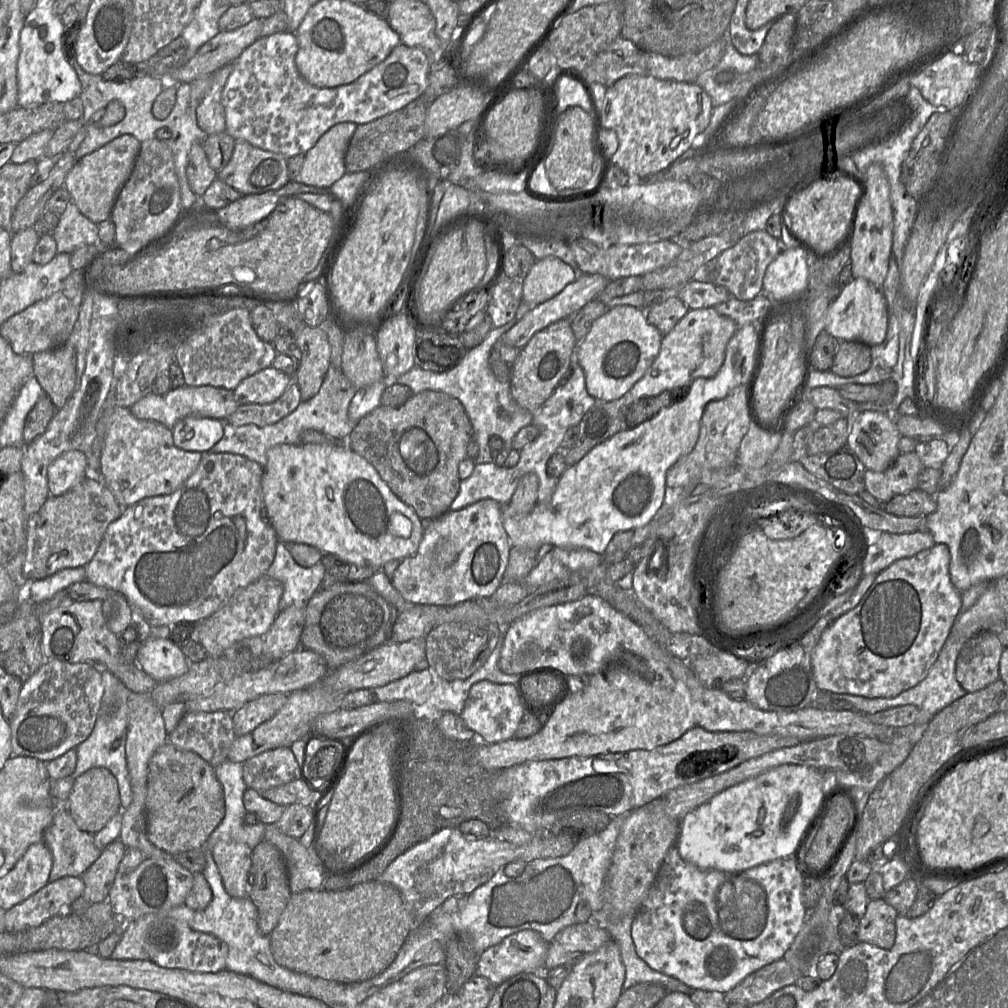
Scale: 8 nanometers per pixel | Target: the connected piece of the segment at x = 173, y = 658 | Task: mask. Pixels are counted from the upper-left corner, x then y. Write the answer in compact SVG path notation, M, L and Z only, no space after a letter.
M147 636L136 655L137 666L158 683L179 677L190 669L179 645L170 639Z

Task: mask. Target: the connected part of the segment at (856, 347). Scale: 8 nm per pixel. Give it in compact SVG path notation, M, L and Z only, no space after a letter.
M840 341L830 370L841 377L864 373L871 366L870 346L859 341Z

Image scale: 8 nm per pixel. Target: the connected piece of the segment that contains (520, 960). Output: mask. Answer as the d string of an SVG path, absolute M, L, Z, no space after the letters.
M523 930L506 937L500 943L489 947L478 956L476 975L488 979L495 986L521 973L544 971L548 942L534 930Z

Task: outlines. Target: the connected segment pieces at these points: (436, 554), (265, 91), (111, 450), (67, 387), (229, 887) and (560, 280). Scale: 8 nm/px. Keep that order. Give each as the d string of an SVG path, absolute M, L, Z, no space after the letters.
M491 499L480 500L427 521L416 553L399 561L391 584L415 604L453 606L490 598L503 583L511 547L503 527L502 505Z
M286 31L282 33L274 33L267 37L261 37L255 43L250 45L243 53L233 62L233 71L228 77L222 92L222 104L225 111L226 131L234 139L242 139L250 144L264 150L282 154L286 158L297 154L305 154L319 140L319 138L327 132L332 126L341 122L353 122L355 124L365 124L386 114L402 109L410 102L420 98L428 87L428 74L431 64L431 58L421 49L399 44L396 46L389 56L373 67L371 70L360 76L355 81L334 88L319 88L308 83L299 73L295 58L298 51L298 41L294 32Z
M105 401L102 416L105 439L100 454L100 479L122 508L144 498L175 492L195 472L202 460L202 453L185 451L175 445L172 429L155 421L138 419L130 408L106 406Z
M65 342L51 350L31 355L34 376L56 408L62 408L76 385L76 352Z
M220 841L211 853L227 893L235 898L248 898L252 849L241 842Z
M556 257L536 260L522 281L523 301L533 308L559 294L577 278L573 268Z

